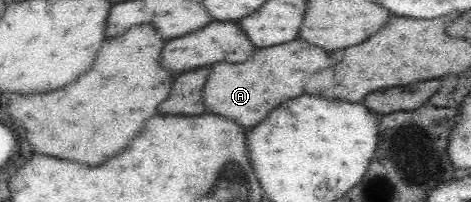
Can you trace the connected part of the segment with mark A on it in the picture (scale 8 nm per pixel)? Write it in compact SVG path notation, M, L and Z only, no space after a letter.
M291 41L277 47L255 49L255 55L245 63L217 63L203 87L203 105L207 111L233 119L243 127L253 127L267 117L271 109L303 95L303 81L319 69L329 67L329 57L321 47L305 41Z

